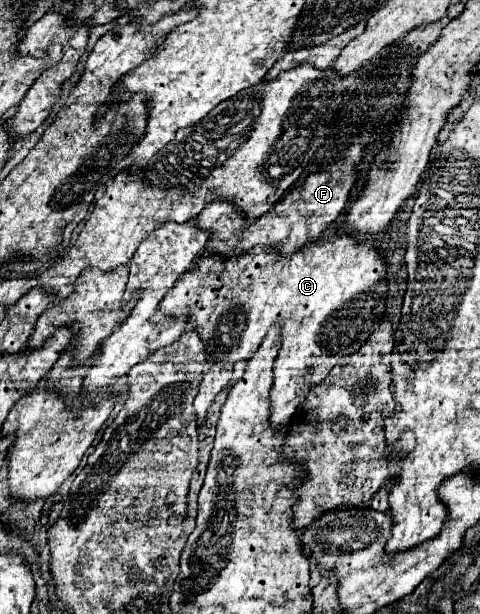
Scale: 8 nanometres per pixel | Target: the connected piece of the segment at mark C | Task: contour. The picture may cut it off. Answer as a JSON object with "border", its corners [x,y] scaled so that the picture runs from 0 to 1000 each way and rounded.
{"border":[[[706,386],[706,389],[690,389],[690,393],[673,393],[673,396],[640,396],[631,399],[619,412],[602,415],[602,419],[577,419],[565,406],[552,406],[552,402],[531,402],[523,406],[519,412],[510,412],[506,419],[494,419],[494,422],[469,422],[469,425],[444,425],[444,435],[435,445],[423,448],[419,461],[410,471],[402,474],[390,474],[390,487],[385,487],[385,474],[369,484],[373,497],[352,497],[352,480],[335,490],[331,497],[331,507],[340,507],[344,513],[356,510],[356,516],[381,516],[385,507],[390,507],[390,529],[394,536],[406,536],[419,549],[419,555],[427,559],[431,565],[431,588],[440,594],[460,594],[460,598],[485,598],[494,588],[515,588],[523,585],[523,578],[540,568],[552,542],[560,539],[560,533],[577,529],[581,539],[585,539],[585,549],[590,549],[590,559],[585,559],[585,572],[573,585],[573,598],[569,598],[569,630],[560,637],[560,653],[565,653],[565,679],[560,679],[560,689],[565,689],[565,699],[569,702],[590,702],[602,689],[602,682],[615,676],[615,669],[623,666],[623,660],[631,656],[631,650],[640,647],[640,640],[648,637],[648,630],[665,627],[665,621],[677,617],[677,611],[702,594],[702,588],[727,572],[727,568],[740,568],[748,572],[748,565],[765,555],[765,549],[781,539],[781,533],[794,526],[798,513],[802,513],[802,487],[806,487],[806,451],[802,451],[802,425],[794,422],[794,415],[785,412],[781,399],[773,389],[765,389],[760,396],[744,396],[740,389],[731,386]]]}

